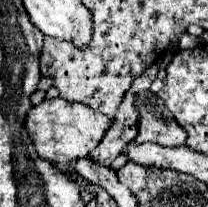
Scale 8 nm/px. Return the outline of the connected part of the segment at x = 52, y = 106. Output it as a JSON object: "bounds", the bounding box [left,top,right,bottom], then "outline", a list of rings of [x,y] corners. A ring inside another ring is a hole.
{"bounds":[26,97,114,165],"outline":[[[62,97],[44,99],[40,105],[34,105],[26,119],[26,131],[34,139],[38,155],[54,165],[68,165],[76,159],[86,157],[104,137],[114,119],[108,119],[104,113],[86,107],[84,103],[70,103]]]}

